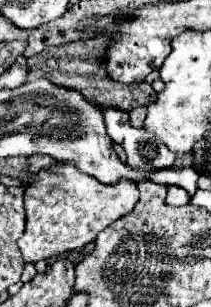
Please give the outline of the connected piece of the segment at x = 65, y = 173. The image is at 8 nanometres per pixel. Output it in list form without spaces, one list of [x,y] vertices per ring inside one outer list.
[[[56,164],[56,168],[44,168],[36,178],[36,184],[24,188],[26,230],[18,240],[18,248],[24,262],[38,262],[82,248],[92,242],[98,232],[128,214],[138,202],[138,184],[134,180],[118,180],[116,184],[100,184],[96,178],[82,174],[74,166]]]

